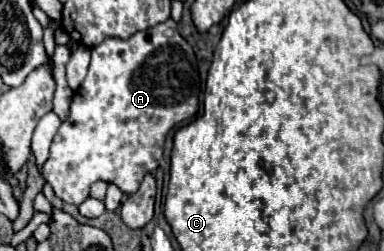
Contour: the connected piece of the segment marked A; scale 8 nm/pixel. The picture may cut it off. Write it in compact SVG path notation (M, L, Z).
M170 18L144 32L136 32L128 40L108 38L92 48L92 62L88 76L76 90L70 116L60 126L50 146L50 158L44 164L44 178L52 184L58 198L80 206L90 192L92 182L114 182L122 192L138 190L142 178L158 168L168 130L198 112L200 76L192 46L180 36L178 24Z

